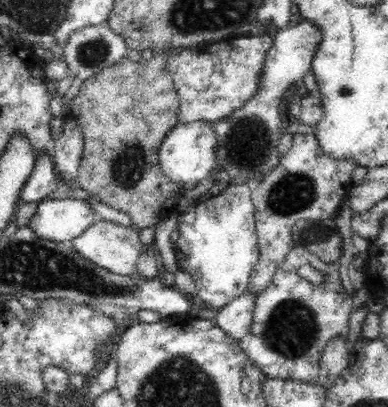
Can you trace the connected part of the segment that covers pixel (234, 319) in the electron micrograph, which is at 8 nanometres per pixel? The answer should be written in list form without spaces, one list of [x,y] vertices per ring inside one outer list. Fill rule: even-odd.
[[[244,291],[238,298],[218,310],[215,320],[218,326],[234,341],[240,341],[250,330],[253,322],[253,311],[258,294]]]

